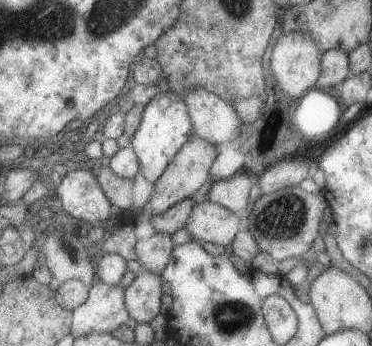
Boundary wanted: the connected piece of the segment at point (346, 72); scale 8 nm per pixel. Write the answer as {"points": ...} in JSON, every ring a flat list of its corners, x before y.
{"points":[[331,49,322,53,321,75,316,88,336,91,338,86,351,76,351,65,347,51]]}

